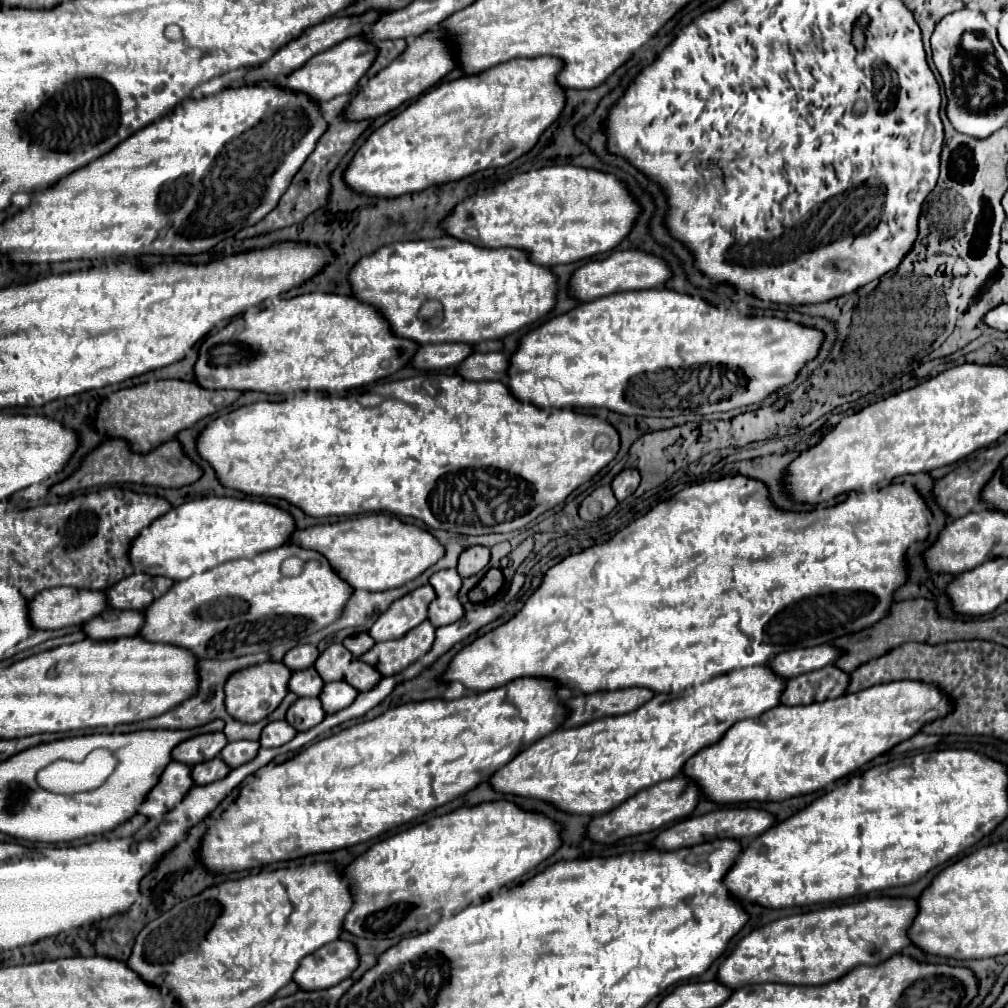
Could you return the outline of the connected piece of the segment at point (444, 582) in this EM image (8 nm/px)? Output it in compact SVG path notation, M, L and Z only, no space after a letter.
M454 568L450 570L438 570L430 576L430 584L436 592L436 596L444 596L444 594L458 594L460 586L462 586L462 578L456 574Z

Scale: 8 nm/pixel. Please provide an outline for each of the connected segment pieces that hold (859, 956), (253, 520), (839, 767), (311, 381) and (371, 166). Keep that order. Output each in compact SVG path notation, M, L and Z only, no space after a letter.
M878 896L878 898L864 898L846 906L836 904L836 906L826 906L814 912L780 918L744 936L734 946L730 956L718 966L716 982L726 984L730 990L736 990L748 984L764 984L764 982L790 984L790 986L822 986L836 978L842 978L858 964L878 964L898 954L904 946L910 944L906 930L910 928L914 916L916 916L916 900Z
M210 496L180 504L152 522L148 530L142 530L140 538L132 544L132 562L136 562L138 572L148 576L186 580L222 562L252 558L260 552L278 548L288 542L292 532L292 516L272 504Z
M912 680L878 684L820 704L774 706L760 718L736 722L736 726L732 726L732 730L728 730L724 738L716 742L716 746L708 746L708 750L700 750L696 758L690 758L688 766L684 766L684 774L696 778L700 782L702 796L716 804L782 802L794 796L822 790L828 784L852 774L868 760L888 752L898 742L920 732L924 724L946 716L950 710L952 702L940 688Z
M302 294L296 298L274 300L266 308L250 310L236 318L222 330L210 334L198 350L198 360L194 364L194 380L206 390L256 390L264 394L290 394L318 390L339 396L347 396L353 389L366 387L380 378L394 374L404 368L418 344L406 338L398 338L390 332L388 324L372 306L358 302L350 296L336 294Z
M550 56L528 60L514 58L480 74L438 84L368 136L344 170L344 184L356 194L398 198L402 194L422 192L428 186L460 180L486 168L508 166L526 154L538 142L540 134L560 116L564 108L564 92L556 84L556 72L560 66L562 62Z

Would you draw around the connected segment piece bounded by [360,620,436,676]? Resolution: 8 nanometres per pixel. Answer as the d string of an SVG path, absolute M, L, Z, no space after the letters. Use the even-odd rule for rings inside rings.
M426 620L416 626L416 630L410 630L404 638L376 642L368 654L360 656L360 660L374 666L382 676L398 674L432 648L434 634L436 628Z

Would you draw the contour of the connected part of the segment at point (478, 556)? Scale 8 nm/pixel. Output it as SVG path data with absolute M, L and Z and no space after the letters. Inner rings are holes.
M468 546L460 554L456 570L462 578L468 578L468 576L480 572L488 564L488 560L490 560L490 548L486 548L486 546Z

